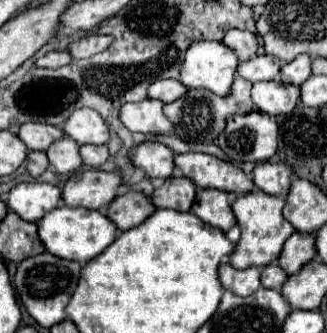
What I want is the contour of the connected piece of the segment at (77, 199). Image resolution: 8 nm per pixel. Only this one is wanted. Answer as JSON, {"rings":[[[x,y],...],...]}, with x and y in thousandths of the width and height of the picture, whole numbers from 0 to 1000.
{"rings":[[[306,508],[232,514],[214,526],[190,568],[190,604],[208,622],[324,628],[336,604],[349,604],[349,592],[361,586],[367,556],[373,556],[367,520],[324,520]]]}

